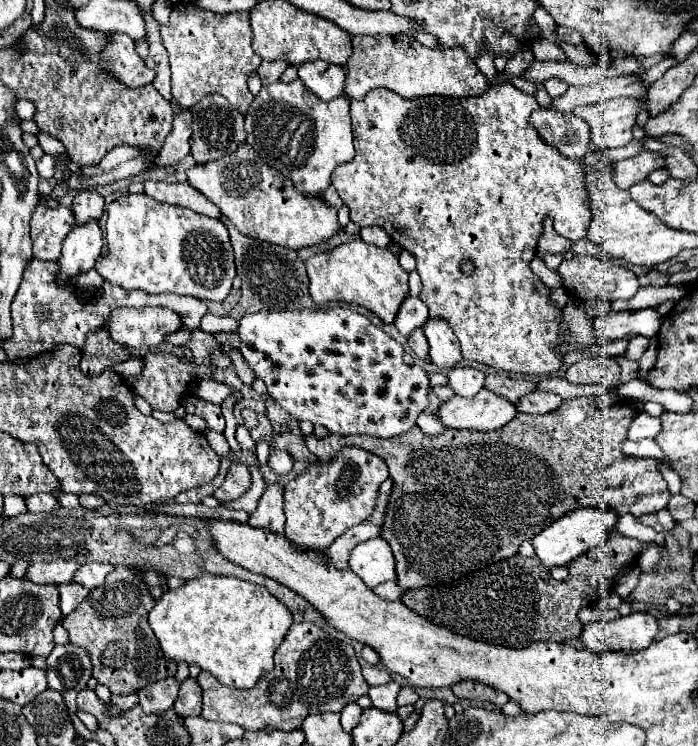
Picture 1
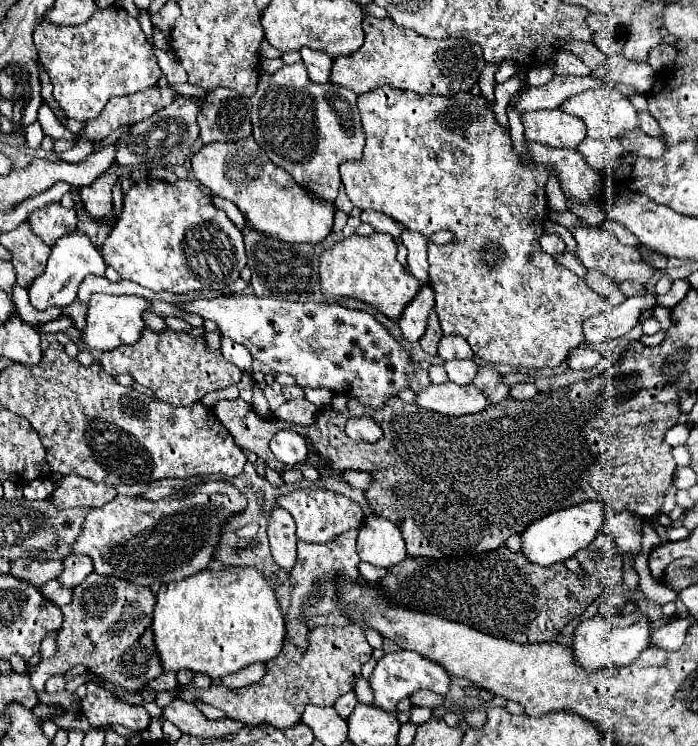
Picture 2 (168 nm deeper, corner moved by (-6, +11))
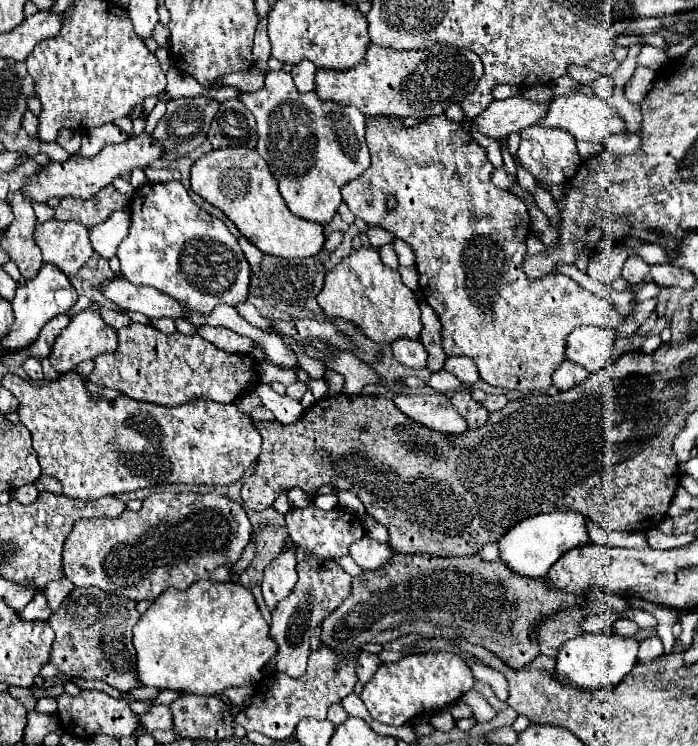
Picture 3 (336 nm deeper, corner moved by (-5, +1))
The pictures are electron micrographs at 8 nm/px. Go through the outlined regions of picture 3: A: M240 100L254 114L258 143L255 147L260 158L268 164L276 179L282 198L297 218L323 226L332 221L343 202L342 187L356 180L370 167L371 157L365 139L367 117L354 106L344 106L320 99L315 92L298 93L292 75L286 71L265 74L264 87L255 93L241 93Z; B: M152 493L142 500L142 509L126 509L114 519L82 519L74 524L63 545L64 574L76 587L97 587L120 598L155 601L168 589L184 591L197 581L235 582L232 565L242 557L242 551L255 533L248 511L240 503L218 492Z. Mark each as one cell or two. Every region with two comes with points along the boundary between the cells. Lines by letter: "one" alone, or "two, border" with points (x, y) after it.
A: one
B: one

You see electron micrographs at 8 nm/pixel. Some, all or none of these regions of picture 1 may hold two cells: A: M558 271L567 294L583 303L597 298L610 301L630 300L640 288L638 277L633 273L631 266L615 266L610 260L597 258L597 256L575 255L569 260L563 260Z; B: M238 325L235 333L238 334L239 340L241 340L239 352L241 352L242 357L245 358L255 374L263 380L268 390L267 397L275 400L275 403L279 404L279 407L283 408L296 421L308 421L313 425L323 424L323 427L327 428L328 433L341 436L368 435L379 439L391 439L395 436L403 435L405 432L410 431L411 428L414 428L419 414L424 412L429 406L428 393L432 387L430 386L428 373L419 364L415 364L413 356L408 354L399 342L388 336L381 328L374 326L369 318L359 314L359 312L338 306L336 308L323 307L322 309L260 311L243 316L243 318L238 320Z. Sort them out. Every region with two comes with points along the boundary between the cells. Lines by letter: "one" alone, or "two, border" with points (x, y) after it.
A: one
B: one

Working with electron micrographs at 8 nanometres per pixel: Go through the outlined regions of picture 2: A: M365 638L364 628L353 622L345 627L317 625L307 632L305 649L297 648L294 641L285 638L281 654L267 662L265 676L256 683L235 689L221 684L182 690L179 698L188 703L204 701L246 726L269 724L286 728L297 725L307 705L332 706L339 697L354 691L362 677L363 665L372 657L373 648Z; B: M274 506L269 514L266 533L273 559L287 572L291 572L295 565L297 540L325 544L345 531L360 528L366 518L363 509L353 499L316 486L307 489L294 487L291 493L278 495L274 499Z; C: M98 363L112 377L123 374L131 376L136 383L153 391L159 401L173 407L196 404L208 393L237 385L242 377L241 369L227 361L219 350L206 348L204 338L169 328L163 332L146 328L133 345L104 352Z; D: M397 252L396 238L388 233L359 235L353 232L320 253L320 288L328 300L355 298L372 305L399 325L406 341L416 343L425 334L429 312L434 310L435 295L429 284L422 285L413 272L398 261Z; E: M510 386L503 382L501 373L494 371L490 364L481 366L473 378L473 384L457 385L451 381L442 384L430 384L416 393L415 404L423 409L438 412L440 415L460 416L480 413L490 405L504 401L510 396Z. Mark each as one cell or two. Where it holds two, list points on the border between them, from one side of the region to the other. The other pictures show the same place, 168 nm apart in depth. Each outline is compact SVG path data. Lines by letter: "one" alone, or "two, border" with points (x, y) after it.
A: one
B: two, border (275, 507), (284, 508), (290, 514), (295, 523), (295, 536), (298, 539)
C: one
D: two, border (423, 285), (404, 307), (396, 322)
E: two, border (473, 384), (484, 393), (492, 403)

